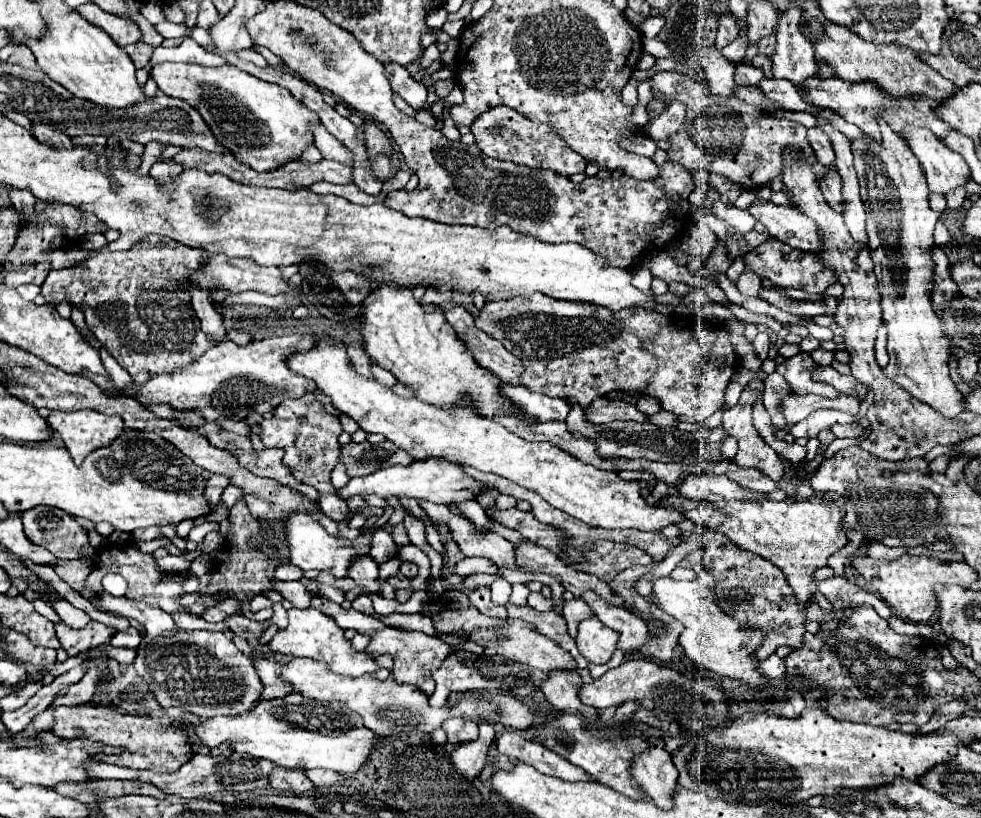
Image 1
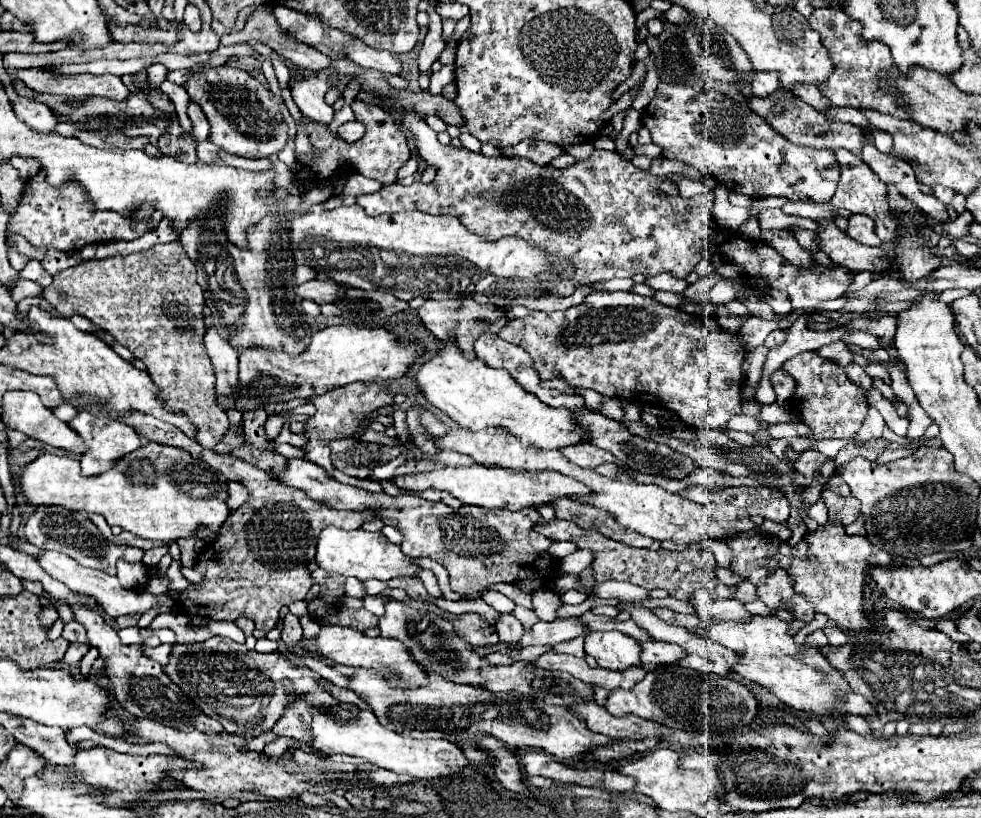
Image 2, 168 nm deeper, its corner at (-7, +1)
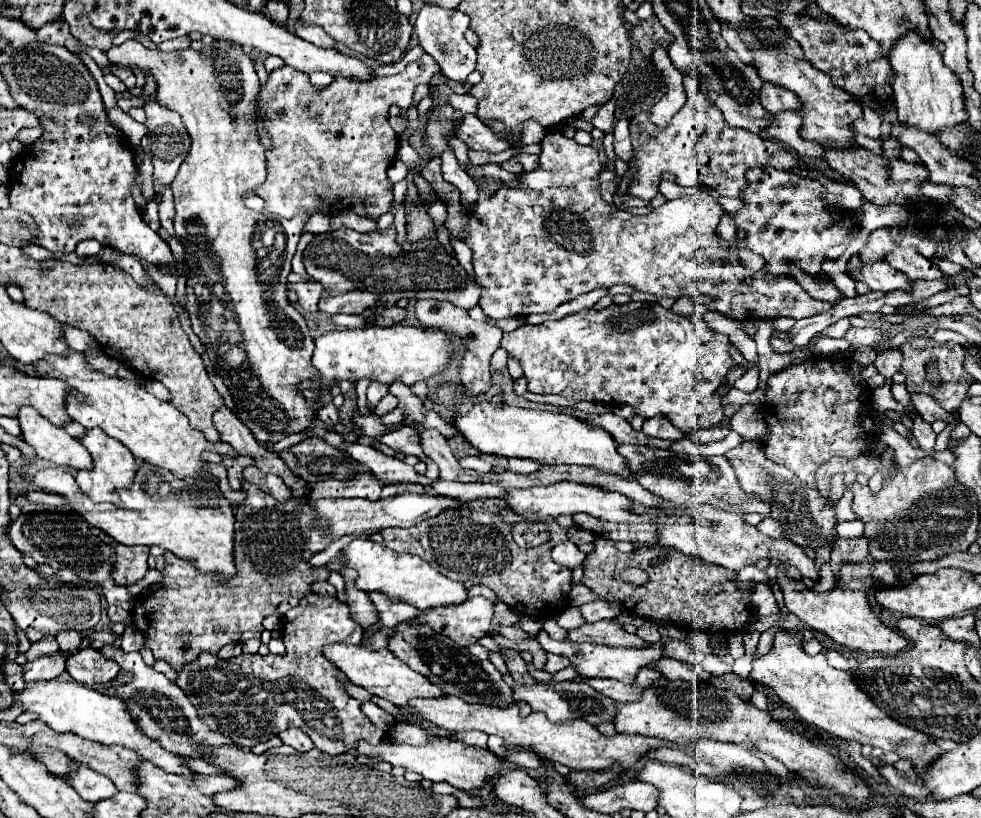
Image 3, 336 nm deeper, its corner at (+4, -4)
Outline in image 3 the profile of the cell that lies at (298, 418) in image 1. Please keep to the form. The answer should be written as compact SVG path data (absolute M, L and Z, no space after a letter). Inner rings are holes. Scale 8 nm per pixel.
M373 381L369 387L367 387L367 407L369 411L373 411L377 407L377 403L389 393L389 385L383 385L383 383L377 383Z

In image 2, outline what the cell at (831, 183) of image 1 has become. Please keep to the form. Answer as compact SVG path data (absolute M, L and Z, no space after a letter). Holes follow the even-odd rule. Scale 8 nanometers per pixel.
M854 214L854 216L848 216L848 236L858 240L860 244L866 244L866 246L882 246L880 238L876 236L874 232L874 222L872 218L864 216L864 214Z

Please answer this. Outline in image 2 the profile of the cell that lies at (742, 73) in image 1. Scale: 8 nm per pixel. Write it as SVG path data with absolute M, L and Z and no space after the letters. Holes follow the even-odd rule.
M760 72L760 74L756 74L756 80L752 82L752 92L758 98L772 96L778 88L780 88L780 82L778 82L776 72L768 72L768 74L766 72Z

